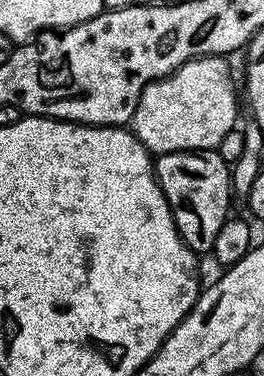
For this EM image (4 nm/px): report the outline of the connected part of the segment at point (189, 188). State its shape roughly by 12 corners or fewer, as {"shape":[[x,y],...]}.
{"shape":[[216,149],[161,153],[154,172],[180,237],[211,254],[234,194]]}

